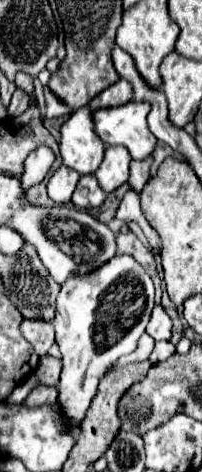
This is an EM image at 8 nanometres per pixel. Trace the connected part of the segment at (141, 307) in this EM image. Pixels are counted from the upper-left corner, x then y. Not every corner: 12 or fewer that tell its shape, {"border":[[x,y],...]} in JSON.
{"border":[[118,255],[62,285],[58,409],[78,433],[100,377],[136,349],[154,307]]}

